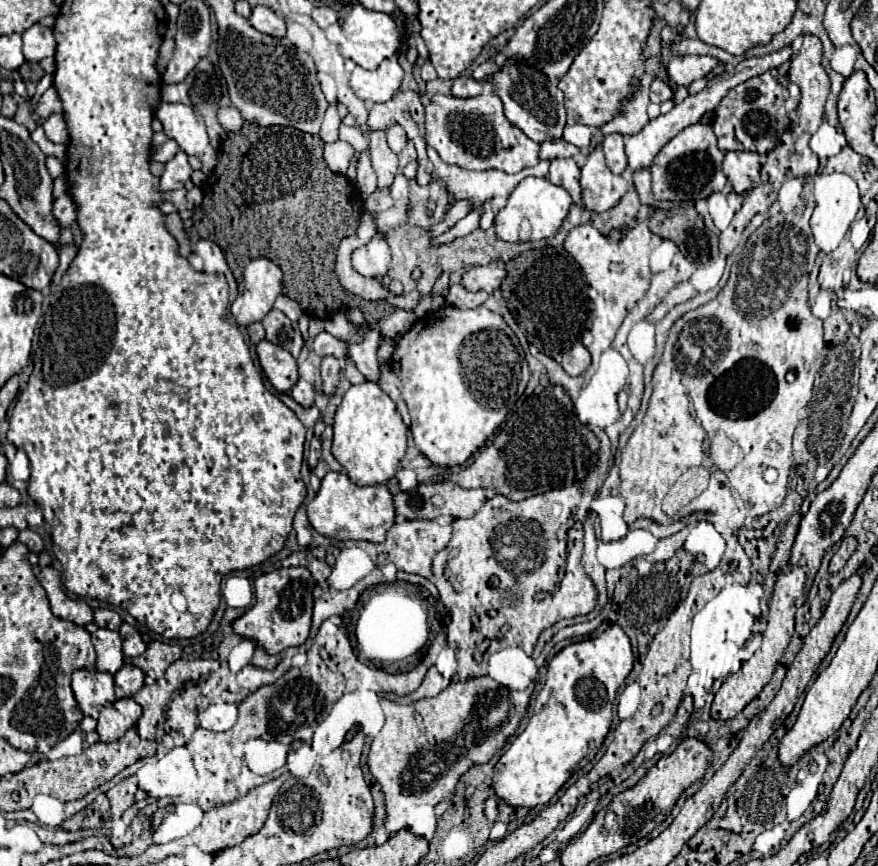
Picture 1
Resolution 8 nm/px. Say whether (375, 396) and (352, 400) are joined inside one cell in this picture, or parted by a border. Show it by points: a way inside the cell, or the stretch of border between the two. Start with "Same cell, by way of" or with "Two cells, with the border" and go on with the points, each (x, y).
Same cell, by way of (365, 393)

